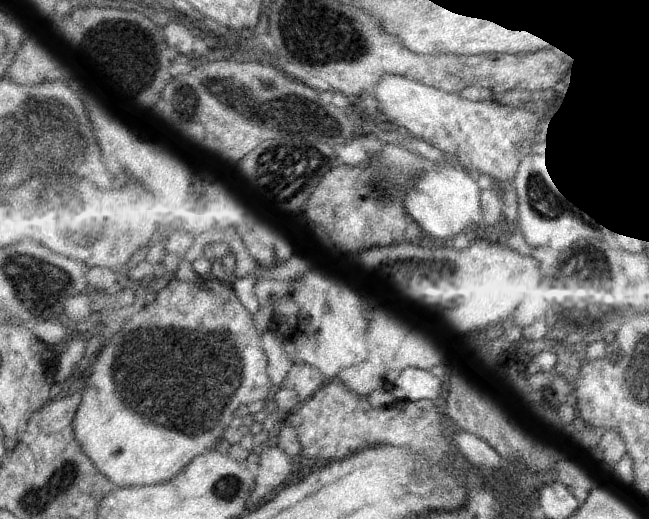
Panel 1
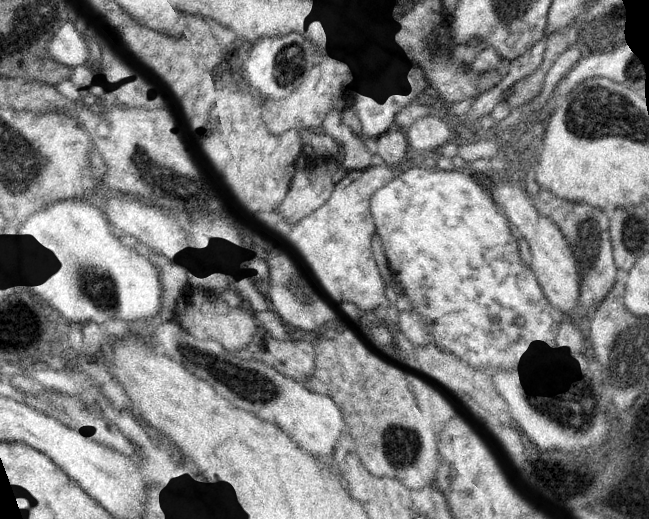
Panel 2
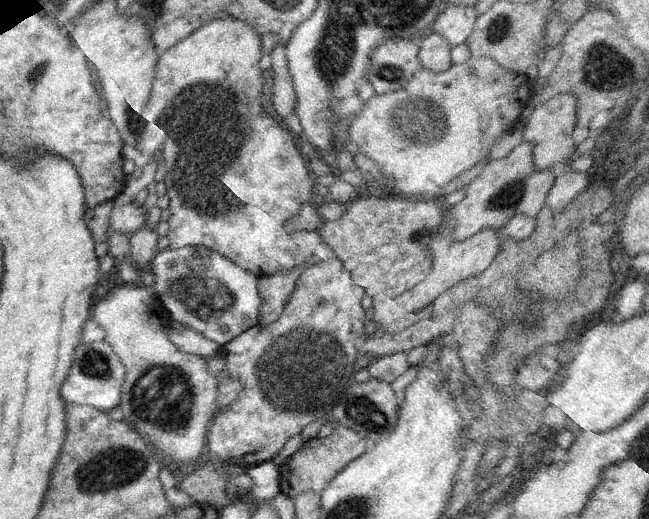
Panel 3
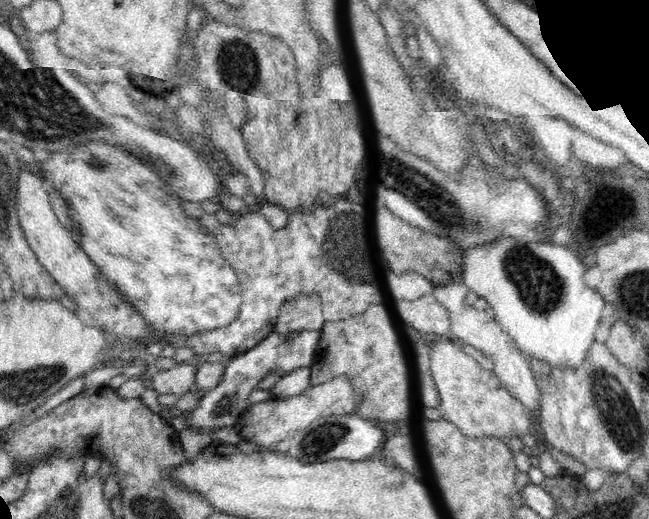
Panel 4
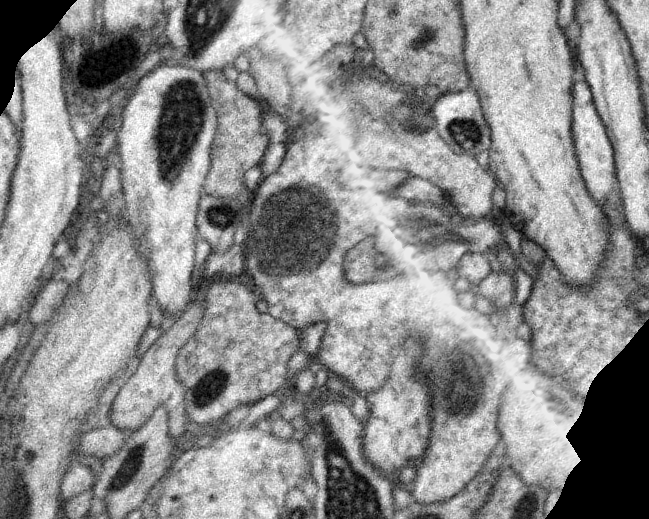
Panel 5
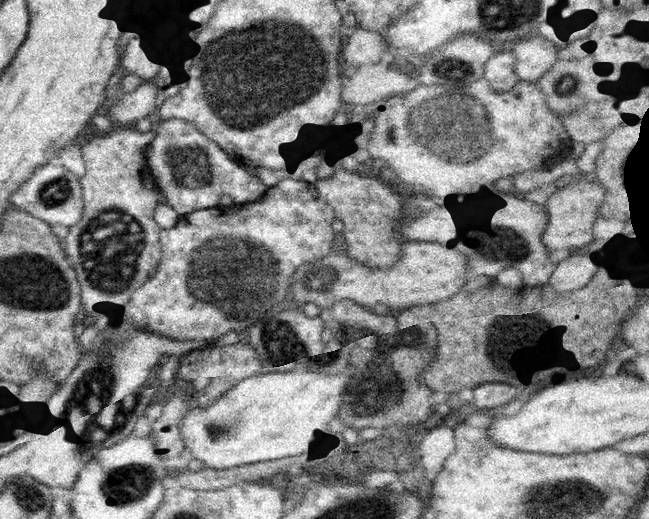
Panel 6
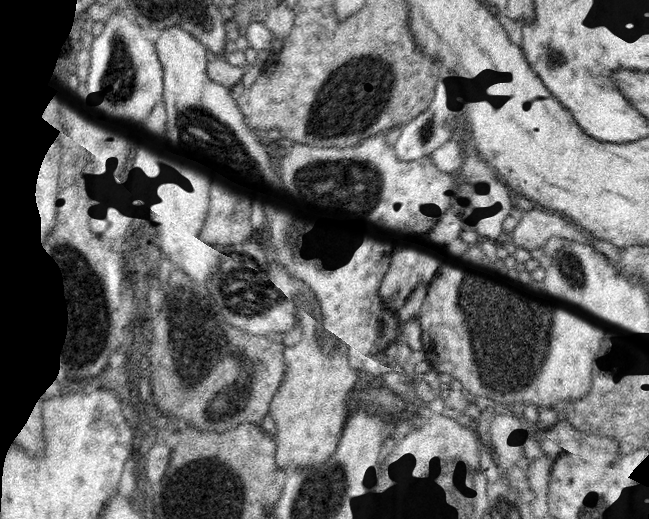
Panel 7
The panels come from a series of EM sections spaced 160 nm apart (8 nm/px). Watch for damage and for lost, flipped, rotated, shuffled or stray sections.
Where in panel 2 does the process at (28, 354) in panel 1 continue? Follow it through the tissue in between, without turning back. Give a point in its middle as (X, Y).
(586, 229)

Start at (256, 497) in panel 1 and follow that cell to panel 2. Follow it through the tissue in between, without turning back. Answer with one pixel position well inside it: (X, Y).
(427, 133)

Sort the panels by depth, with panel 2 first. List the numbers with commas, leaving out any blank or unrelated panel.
2, 4, 5, 3, 6, 7, 1

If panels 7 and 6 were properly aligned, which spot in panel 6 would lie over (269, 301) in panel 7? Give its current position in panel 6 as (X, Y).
(290, 345)

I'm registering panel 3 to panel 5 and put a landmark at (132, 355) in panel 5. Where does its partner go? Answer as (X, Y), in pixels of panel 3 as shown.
(473, 285)

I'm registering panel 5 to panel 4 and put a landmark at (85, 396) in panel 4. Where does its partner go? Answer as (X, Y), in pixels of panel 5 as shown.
(555, 363)

